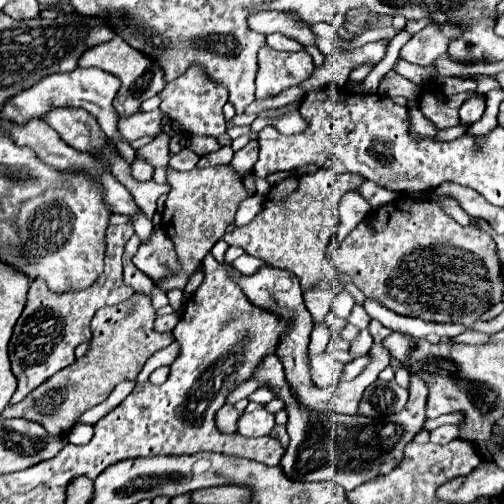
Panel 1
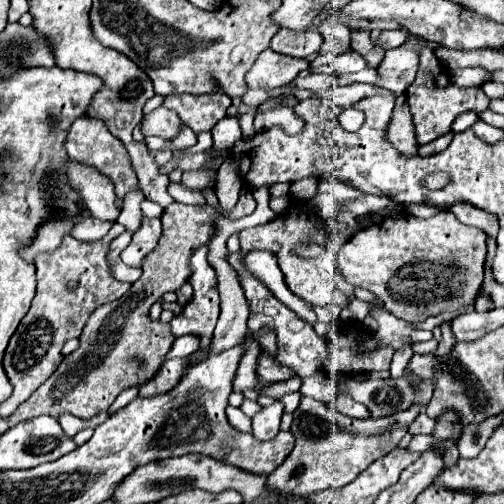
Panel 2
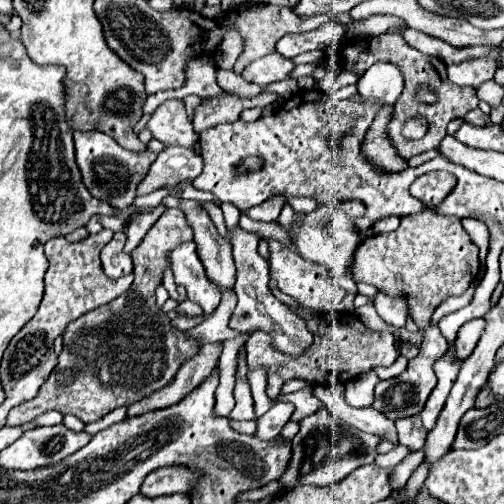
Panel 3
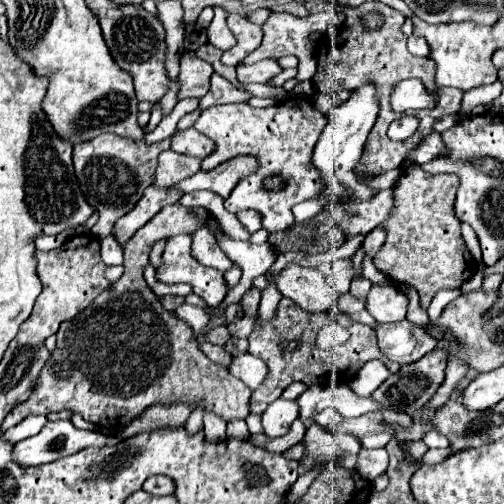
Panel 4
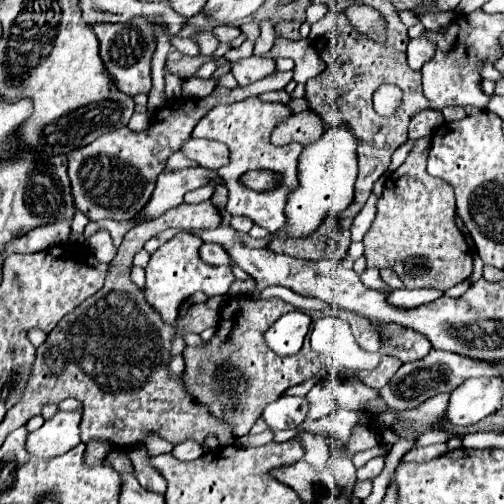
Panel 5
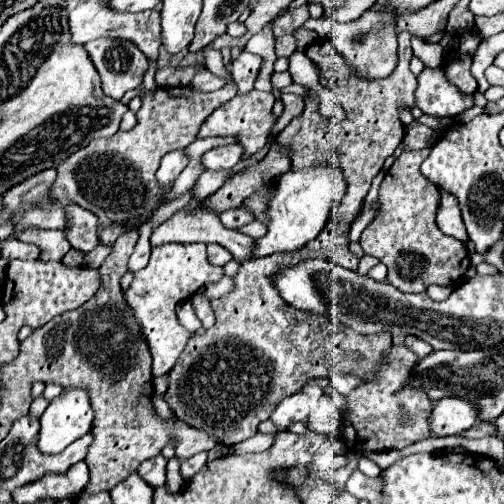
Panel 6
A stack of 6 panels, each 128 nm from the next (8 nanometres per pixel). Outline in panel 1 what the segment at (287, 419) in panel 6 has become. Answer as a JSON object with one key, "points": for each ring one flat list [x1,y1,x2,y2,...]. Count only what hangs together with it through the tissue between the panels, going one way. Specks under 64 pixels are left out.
{"points":[[266,408,254,410,250,414,242,414,238,418,238,428,236,432,242,436,268,436,270,430,274,428,274,414,270,414]]}

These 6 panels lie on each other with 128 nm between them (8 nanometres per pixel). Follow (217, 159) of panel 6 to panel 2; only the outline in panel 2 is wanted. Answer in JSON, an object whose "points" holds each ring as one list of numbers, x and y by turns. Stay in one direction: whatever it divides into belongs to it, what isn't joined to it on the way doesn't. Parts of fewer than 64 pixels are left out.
{"points":[[164,106,146,114,140,124,140,130,144,136,162,136,168,140,172,140,178,134,178,128,180,128,180,118,176,116,176,112]]}

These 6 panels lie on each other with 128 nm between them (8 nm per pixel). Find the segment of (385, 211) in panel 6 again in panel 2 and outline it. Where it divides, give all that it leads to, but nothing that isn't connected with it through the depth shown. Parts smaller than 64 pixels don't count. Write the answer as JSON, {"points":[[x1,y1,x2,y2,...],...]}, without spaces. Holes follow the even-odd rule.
{"points":[[433,172,424,179,425,187,432,187,433,190,441,189,448,184,450,177,444,172],[400,213,384,218,380,224,358,230,344,242,338,252,342,276,352,286,374,292,390,314,408,322,422,322,430,316,456,312,474,304,484,282,486,234,474,226,462,224,454,214,436,214,428,220,410,217,413,216],[444,274,448,274,446,280,460,276,460,290,444,286,450,282,438,284,440,278,444,280]]}

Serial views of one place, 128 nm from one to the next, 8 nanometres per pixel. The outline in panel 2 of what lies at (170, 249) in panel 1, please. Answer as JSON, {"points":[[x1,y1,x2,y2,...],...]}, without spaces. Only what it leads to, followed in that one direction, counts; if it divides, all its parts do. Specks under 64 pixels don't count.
{"points":[[160,218,142,220,142,228,138,232,134,232,130,246,122,252,122,260,128,266,134,268,142,268,144,258,156,248,158,240,162,236,162,226,160,226]]}

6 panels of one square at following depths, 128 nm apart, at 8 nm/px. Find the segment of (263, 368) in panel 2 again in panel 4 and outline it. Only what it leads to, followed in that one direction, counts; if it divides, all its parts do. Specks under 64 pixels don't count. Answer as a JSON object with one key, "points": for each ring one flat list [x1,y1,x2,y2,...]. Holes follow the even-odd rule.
{"points":[[282,298,276,310,276,316,270,324,266,326,254,326,254,332,248,336,250,340,250,348,248,352,262,358,268,364,268,378,264,380,264,384,252,394,250,398,250,412,258,412,262,414,268,404,272,404,276,398,280,398,280,394,284,392,284,388,292,382,304,382,304,384,320,384,320,386,336,387,339,384,348,384,352,380,352,376,356,374,356,370,360,370,368,360,378,358,382,360,392,372,396,372,400,366,392,360,388,360,380,348,378,348,378,338,376,332,360,322,344,322,344,326,350,332,350,340,346,344,337,347,335,350,320,350,316,346,316,336,320,332,320,328,326,322,332,322,334,316,330,312,320,312,320,314,312,314,302,310,300,306,296,306,290,298],[288,340,298,340,298,348,292,352,284,350,284,344],[334,382,334,384,332,384]]}

